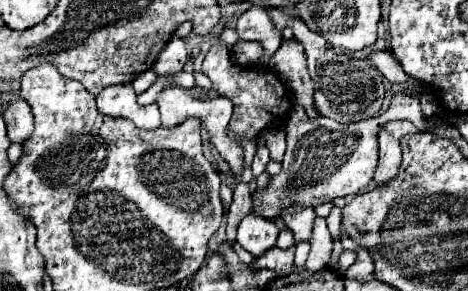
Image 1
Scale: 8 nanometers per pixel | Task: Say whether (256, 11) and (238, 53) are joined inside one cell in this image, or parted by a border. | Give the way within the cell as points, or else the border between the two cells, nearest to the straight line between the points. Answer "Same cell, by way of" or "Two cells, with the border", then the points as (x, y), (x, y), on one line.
Two cells, with the border (239, 39), (243, 39), (245, 41), (257, 41), (261, 43), (261, 46), (263, 47), (263, 56), (261, 56), (261, 59), (256, 63), (256, 66)

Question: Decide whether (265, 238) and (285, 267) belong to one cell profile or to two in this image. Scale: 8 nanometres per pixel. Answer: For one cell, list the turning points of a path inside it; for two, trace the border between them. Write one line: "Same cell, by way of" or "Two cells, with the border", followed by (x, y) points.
Two cells, with the border (256, 259), (263, 257), (263, 254), (266, 254), (269, 250), (272, 250), (274, 249), (274, 247), (276, 247)

